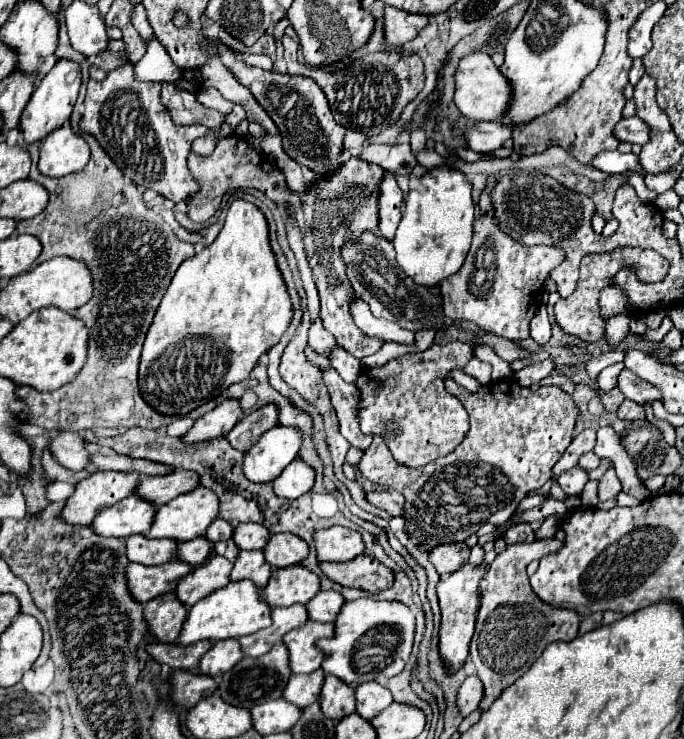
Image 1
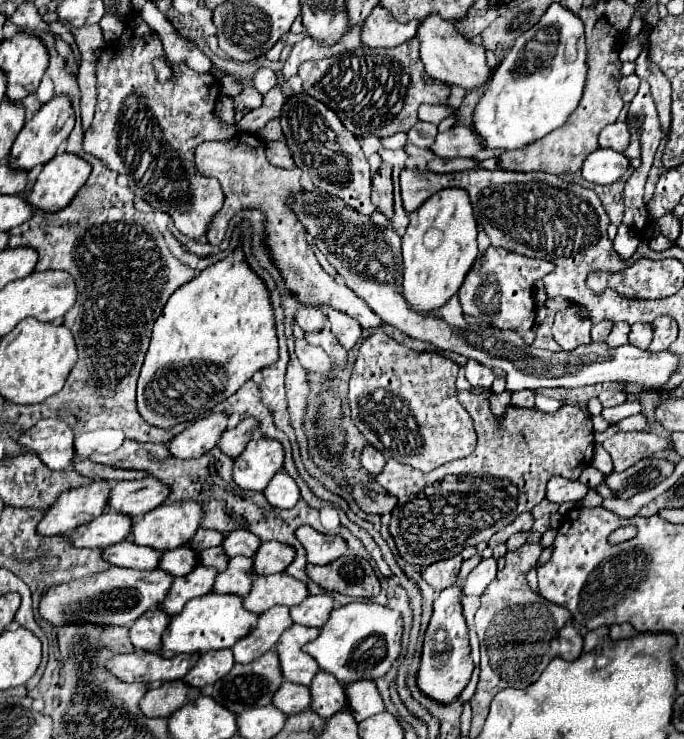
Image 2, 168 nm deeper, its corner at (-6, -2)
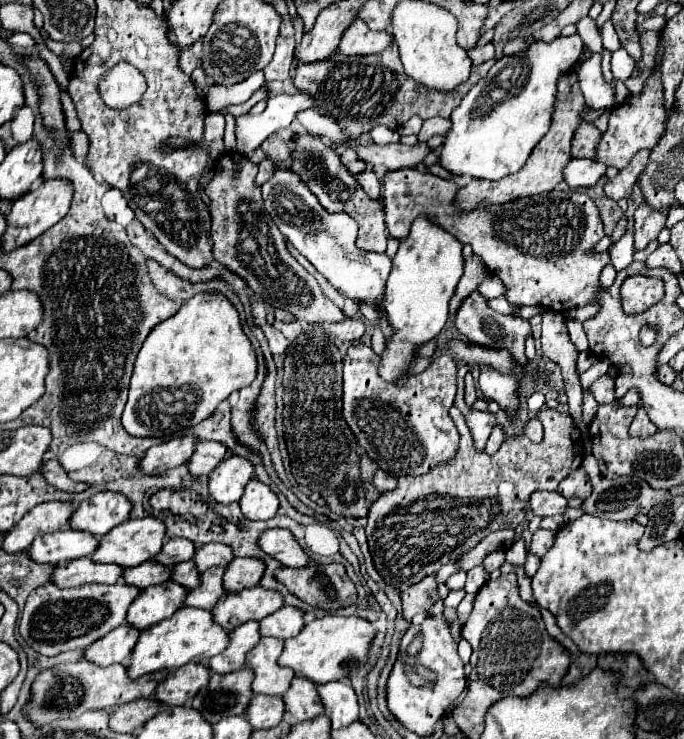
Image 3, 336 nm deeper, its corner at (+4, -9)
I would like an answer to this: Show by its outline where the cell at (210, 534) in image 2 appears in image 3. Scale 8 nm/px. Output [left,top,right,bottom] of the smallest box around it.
[153,539,195,565]

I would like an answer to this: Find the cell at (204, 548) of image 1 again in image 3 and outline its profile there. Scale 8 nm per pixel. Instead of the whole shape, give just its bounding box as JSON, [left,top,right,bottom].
[123,561,171,589]

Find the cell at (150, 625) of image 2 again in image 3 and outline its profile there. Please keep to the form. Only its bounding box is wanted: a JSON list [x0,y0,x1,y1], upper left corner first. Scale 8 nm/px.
[83,625,139,667]

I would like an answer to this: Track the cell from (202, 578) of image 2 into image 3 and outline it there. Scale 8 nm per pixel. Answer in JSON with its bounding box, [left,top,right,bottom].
[127,581,187,631]

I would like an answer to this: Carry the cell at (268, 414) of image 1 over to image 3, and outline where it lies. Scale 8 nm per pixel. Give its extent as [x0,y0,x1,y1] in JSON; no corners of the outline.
[187,441,227,477]

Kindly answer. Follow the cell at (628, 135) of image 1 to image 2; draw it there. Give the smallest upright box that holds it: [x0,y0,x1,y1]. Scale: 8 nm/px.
[599,122,629,152]

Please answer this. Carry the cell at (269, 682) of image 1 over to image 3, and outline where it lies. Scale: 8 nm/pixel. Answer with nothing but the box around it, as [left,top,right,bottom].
[191,667,253,723]

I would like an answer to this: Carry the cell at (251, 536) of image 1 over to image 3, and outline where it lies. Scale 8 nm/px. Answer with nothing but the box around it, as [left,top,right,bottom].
[195,543,233,573]

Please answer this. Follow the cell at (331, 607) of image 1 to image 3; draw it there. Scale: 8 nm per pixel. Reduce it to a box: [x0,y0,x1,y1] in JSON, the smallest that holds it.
[259,607,305,639]

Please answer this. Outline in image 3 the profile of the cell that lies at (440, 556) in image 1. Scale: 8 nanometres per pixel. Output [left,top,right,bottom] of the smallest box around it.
[401,575,437,621]

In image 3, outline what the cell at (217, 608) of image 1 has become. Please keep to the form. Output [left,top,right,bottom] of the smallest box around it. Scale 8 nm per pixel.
[125,607,229,679]

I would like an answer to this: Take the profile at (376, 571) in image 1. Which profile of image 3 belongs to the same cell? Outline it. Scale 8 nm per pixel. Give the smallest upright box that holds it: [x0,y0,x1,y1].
[275,563,357,611]

